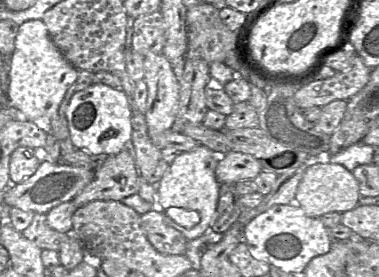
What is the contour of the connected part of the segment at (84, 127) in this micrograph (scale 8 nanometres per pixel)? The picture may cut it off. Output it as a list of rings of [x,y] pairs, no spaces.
[[[102,83],[92,84],[75,93],[67,106],[66,118],[70,138],[76,149],[93,154],[114,155],[121,152],[132,136],[132,111],[121,89]]]

